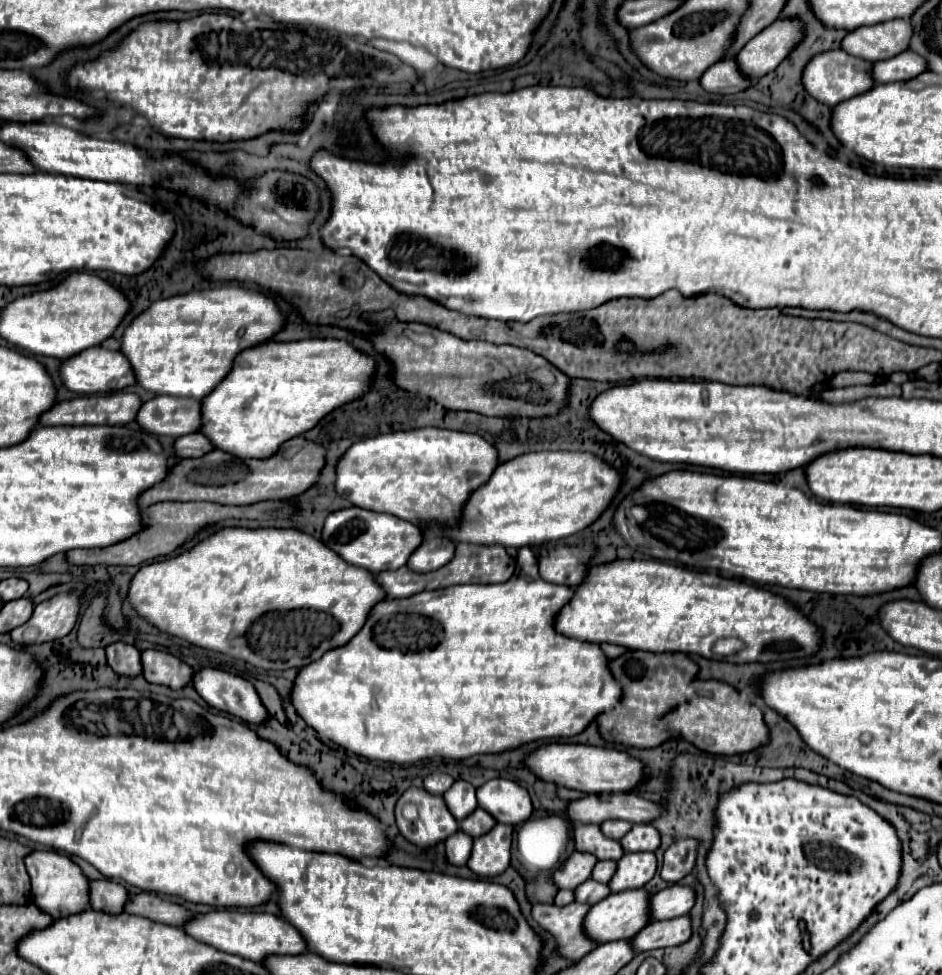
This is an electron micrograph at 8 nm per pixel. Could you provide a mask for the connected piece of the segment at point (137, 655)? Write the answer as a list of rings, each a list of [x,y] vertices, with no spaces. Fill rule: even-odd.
[[[115,642],[107,648],[109,666],[121,676],[141,676],[141,652],[135,646]]]

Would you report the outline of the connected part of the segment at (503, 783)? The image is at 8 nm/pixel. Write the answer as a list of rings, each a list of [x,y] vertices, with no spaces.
[[[499,778],[477,788],[479,808],[487,810],[501,824],[523,824],[531,816],[531,798],[519,784]]]

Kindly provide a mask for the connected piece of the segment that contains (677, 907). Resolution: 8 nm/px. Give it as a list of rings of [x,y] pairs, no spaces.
[[[669,886],[649,900],[649,918],[655,920],[671,920],[677,916],[685,916],[695,902],[695,890],[689,886]]]

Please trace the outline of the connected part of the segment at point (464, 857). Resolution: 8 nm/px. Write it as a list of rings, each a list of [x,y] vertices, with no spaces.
[[[457,830],[457,834],[453,834],[453,836],[449,836],[445,840],[445,854],[447,854],[449,864],[465,866],[469,860],[469,854],[471,854],[471,844],[473,844],[473,838],[461,830]]]

